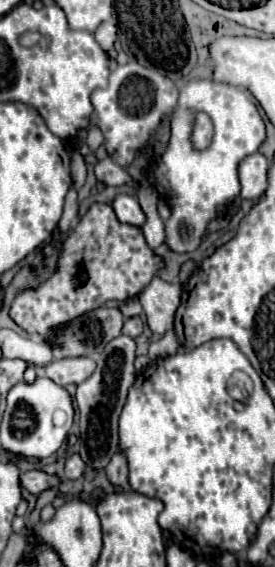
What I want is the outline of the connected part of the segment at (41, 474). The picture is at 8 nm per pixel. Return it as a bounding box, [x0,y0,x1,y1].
[21,471,65,495]

